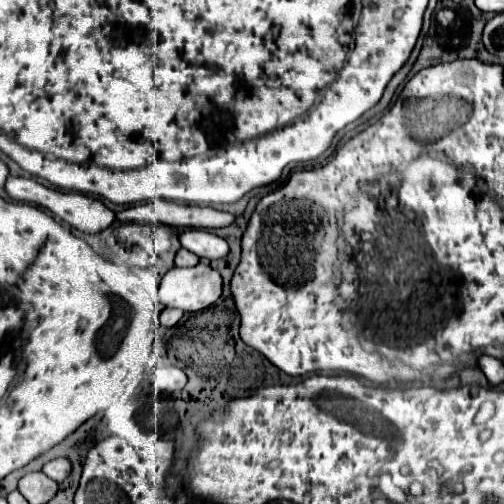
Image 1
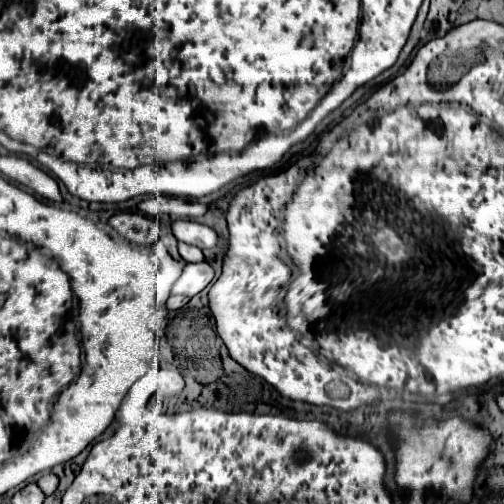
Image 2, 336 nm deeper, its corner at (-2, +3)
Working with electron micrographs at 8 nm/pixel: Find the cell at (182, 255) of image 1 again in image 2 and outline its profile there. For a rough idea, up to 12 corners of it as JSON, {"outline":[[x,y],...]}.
{"outline":[[178,243],[182,259],[188,263],[204,261],[198,247]]}

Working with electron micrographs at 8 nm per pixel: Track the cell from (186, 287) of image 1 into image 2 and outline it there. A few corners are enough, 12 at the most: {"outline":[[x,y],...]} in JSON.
{"outline":[[206,261],[188,263],[172,295],[194,297],[212,281]]}

